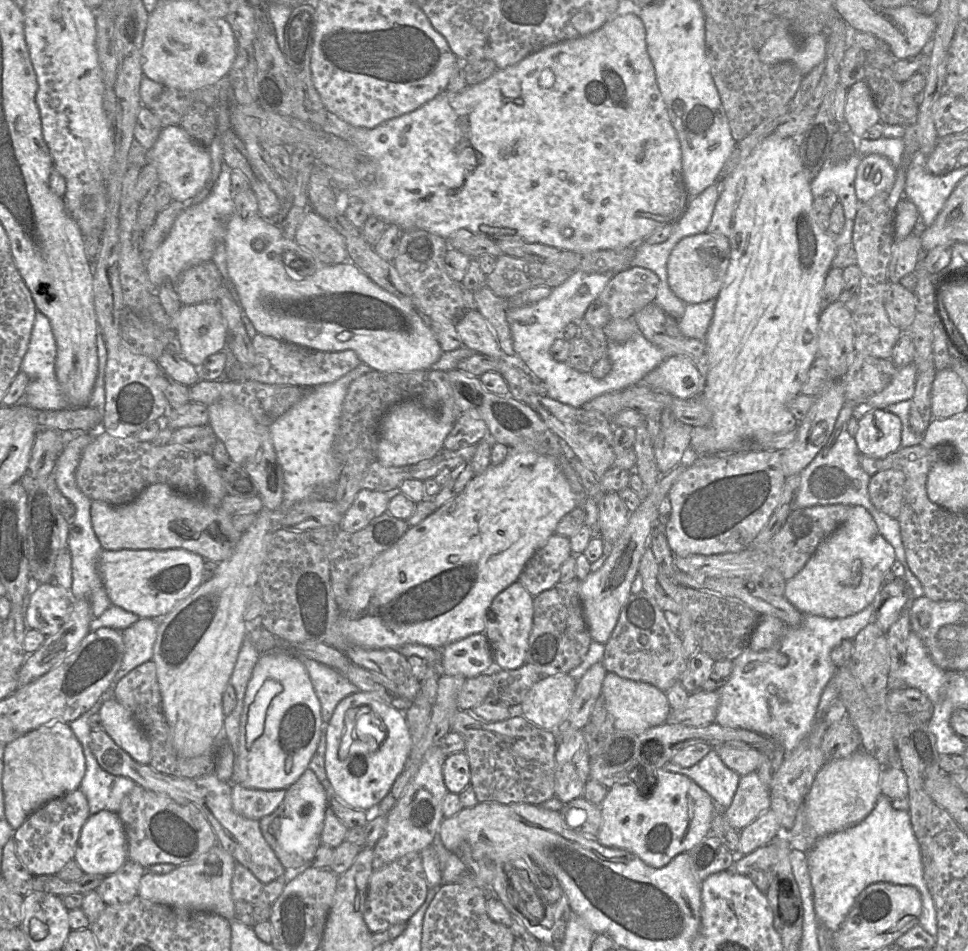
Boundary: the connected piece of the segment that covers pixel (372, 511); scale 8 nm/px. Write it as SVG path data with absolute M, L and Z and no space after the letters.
M361 489L337 528L346 532L359 531L373 519L384 514L387 511L388 503L387 493Z

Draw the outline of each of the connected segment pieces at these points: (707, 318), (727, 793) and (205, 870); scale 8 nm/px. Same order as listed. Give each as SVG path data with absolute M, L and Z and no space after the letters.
M716 299L697 304L686 304L683 317L678 320L681 333L689 338L704 339L713 319Z
M714 748L691 767L681 767L669 761L662 769L694 781L722 809L730 806L740 780L740 775L723 763Z
M215 845L196 860L176 866L170 873L154 874L146 871L140 880L138 896L168 905L177 911L215 913L231 921L235 910L231 890L235 865L234 858L220 845Z

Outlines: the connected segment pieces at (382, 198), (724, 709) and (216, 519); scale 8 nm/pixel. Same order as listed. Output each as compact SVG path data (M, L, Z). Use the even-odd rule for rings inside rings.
M635 13L616 14L589 35L550 45L513 66L497 68L488 80L475 87L467 87L463 92L450 93L445 90L419 109L378 127L354 127L351 142L374 163L376 178L369 184L349 189L349 197L362 200L369 206L370 215L382 218L388 224L396 224L402 230L426 230L444 239L458 230L468 230L491 236L514 235L526 241L570 251L623 248L637 245L658 227L675 224L686 211L690 200L683 177L680 142L647 51L645 26Z
M871 604L854 615L840 619L803 615L799 626L785 628L780 641L774 647L762 651L747 648L733 660L732 674L728 682L719 690L720 703L715 723L722 727L741 728L759 733L780 742L787 753L793 751L817 724L815 714L822 692L837 670L831 660L831 651L842 641L853 640L863 628L875 621L875 617L876 609ZM779 653L788 657L788 663L784 667L775 664Z
M198 454L195 470L201 485L199 496L185 495L168 484L155 483L145 487L134 500L124 505L92 501L91 523L103 550L180 548L217 563L227 559L242 533L234 528L232 515L221 508L221 501L228 493L219 464L211 454Z

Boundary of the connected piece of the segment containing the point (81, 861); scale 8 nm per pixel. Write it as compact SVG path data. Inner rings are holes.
M101 810L89 816L81 829L73 859L84 874L104 876L115 873L127 861L127 838L117 813Z

